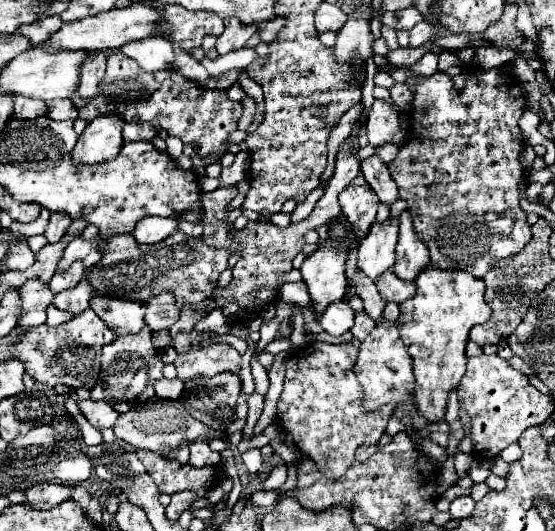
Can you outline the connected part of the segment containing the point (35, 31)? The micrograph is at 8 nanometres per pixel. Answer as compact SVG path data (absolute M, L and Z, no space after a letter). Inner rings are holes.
M44 17L44 19L36 19L32 25L22 25L18 33L28 37L30 43L38 45L38 43L44 43L60 27L62 27L62 21L58 17Z

